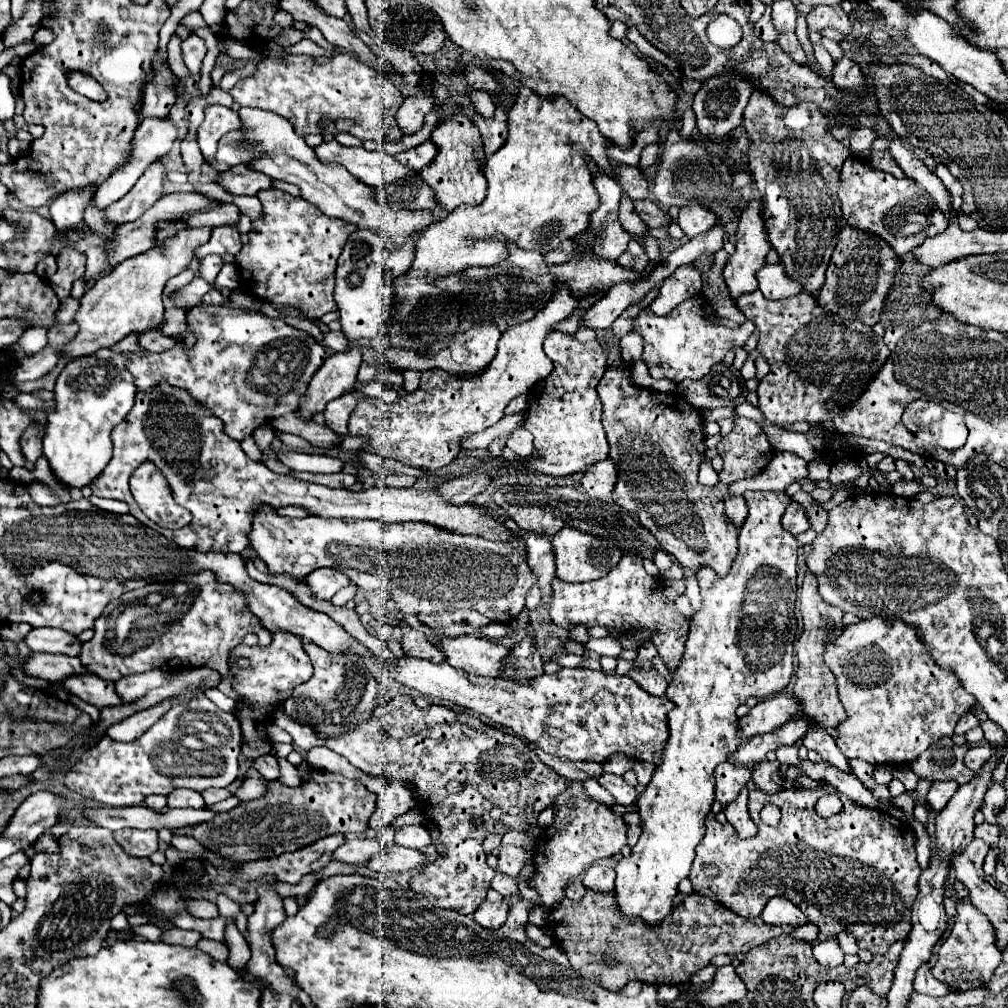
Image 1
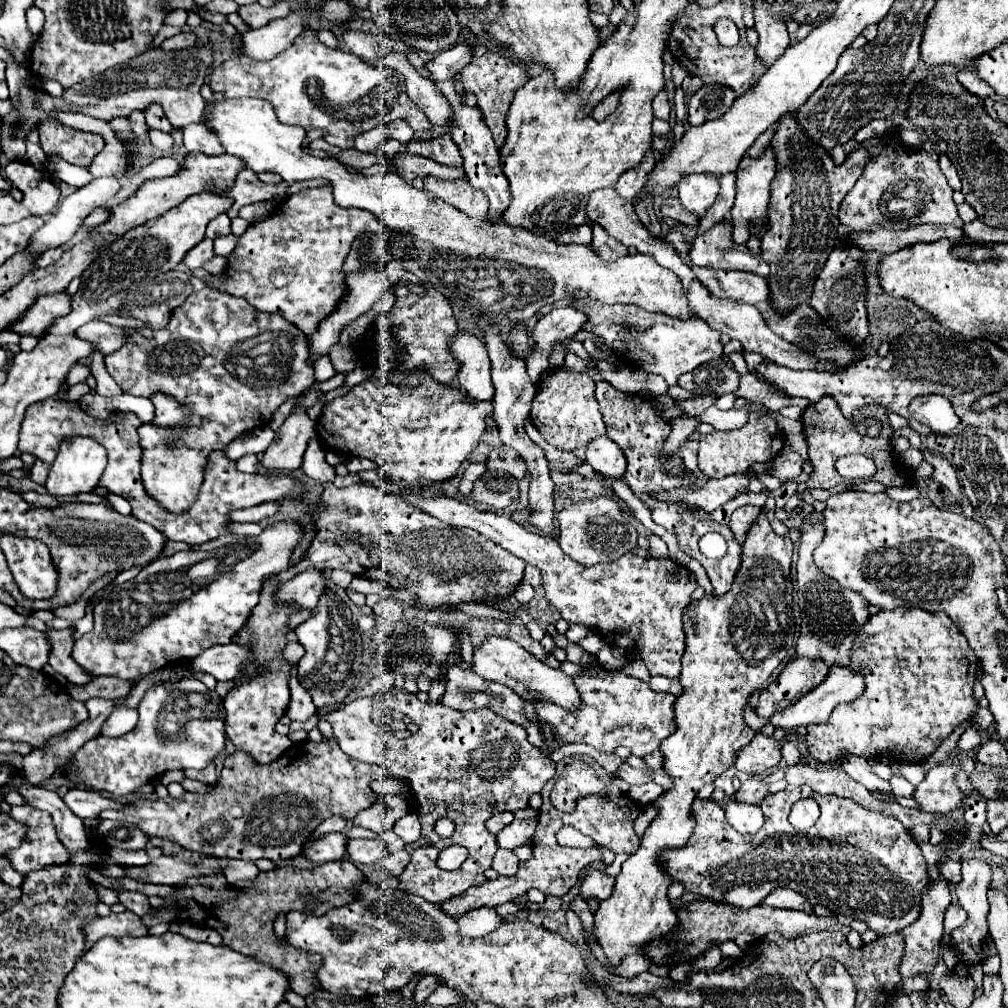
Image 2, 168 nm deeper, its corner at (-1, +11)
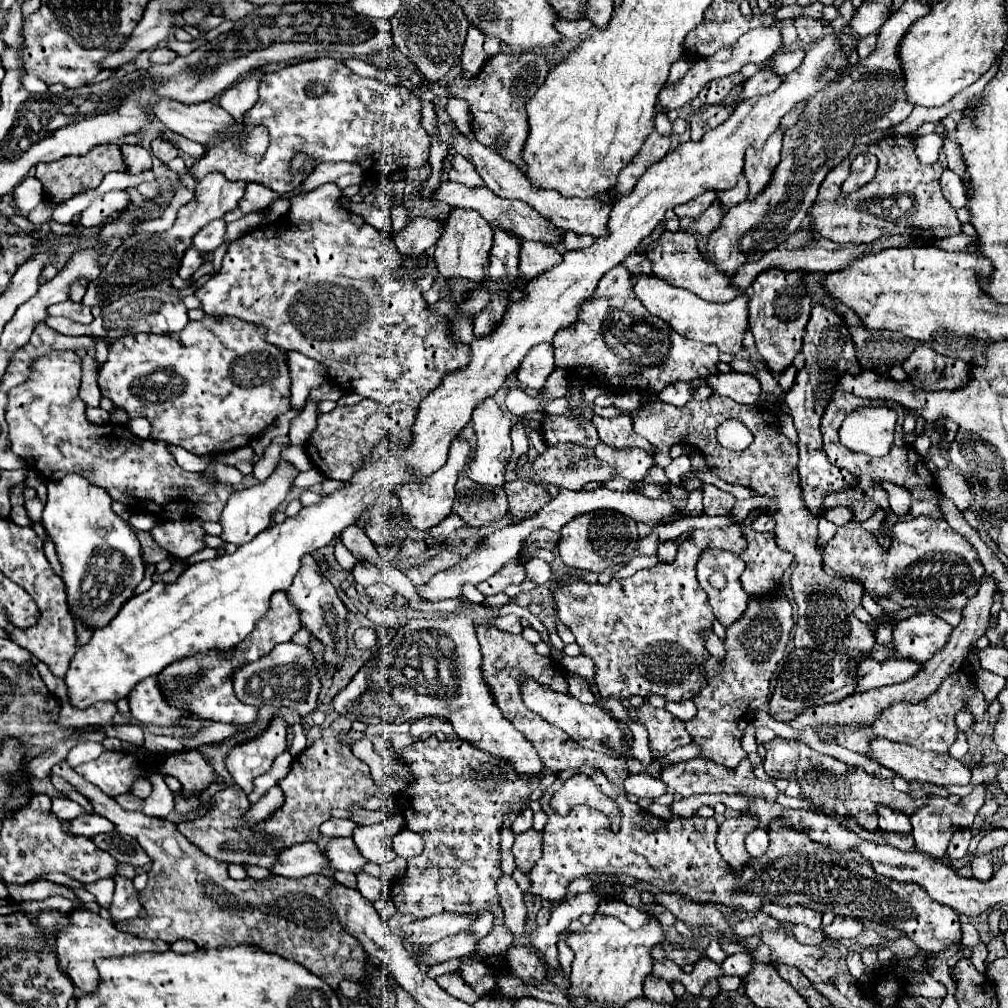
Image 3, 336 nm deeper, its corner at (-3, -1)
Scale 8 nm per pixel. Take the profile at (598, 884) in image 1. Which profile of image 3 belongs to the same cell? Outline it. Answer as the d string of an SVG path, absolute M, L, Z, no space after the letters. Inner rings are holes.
M602 899L598 905L598 913L602 915L612 915L616 919L620 919L622 923L626 923L630 929L640 929L640 925L644 925L648 921L648 915L642 911L638 911L636 907L630 907L622 901L614 901L614 899Z

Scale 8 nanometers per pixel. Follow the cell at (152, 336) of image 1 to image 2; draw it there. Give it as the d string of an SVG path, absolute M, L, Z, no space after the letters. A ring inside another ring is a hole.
M92 321L88 325L82 325L76 331L76 335L94 343L96 351L108 355L118 351L124 345L124 341L128 341L128 331L130 331L128 327L116 327L106 321Z

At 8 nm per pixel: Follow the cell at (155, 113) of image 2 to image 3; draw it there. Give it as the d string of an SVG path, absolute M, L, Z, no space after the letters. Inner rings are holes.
M158 137L152 141L152 153L162 161L162 163L170 163L174 157L178 157L178 149L164 137Z

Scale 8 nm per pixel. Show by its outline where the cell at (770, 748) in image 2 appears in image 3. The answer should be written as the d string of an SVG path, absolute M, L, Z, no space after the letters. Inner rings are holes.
M772 739L764 743L766 757L764 757L764 771L768 777L782 777L782 779L798 779L802 777L802 791L800 795L810 799L812 805L828 817L834 817L834 821L842 821L852 817L860 827L868 831L878 831L878 805L886 805L894 811L900 811L910 817L910 813L916 813L926 805L926 797L912 799L906 793L900 793L894 789L890 779L878 779L870 773L866 773L862 767L846 765L834 757L822 755L802 741L790 741L790 739Z

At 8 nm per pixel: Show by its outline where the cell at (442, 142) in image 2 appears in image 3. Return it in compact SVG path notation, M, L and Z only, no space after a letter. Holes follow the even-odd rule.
M456 155L452 161L450 181L466 185L466 187L482 187L484 185L484 181L478 175L478 171L474 169L474 165L470 161L466 161L462 155Z

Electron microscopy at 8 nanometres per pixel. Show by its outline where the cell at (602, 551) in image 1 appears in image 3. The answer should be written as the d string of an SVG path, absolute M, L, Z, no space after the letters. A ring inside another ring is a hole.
M598 513L598 515L580 515L566 523L560 531L558 553L564 565L572 569L584 569L602 573L606 569L620 569L632 557L636 557L638 549L638 527L630 517L612 515L612 513Z

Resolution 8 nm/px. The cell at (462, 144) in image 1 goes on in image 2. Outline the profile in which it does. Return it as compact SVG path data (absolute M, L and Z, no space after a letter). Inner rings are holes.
M428 177L424 179L424 189L470 217L486 219L488 215L488 197L484 197L480 189L472 187L468 177L460 177L456 181L436 181L436 177Z

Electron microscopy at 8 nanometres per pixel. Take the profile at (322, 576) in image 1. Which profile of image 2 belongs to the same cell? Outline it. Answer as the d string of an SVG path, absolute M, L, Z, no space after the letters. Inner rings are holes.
M306 569L280 585L278 589L278 599L284 603L296 603L302 609L314 609L318 605L320 595L328 589L324 571L320 569Z

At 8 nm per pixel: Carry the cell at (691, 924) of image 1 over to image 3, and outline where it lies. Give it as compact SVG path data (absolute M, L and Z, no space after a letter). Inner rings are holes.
M836 917L832 925L828 927L822 927L822 933L828 937L828 939L854 939L856 935L860 935L864 929L862 925L862 919L856 919L856 917Z

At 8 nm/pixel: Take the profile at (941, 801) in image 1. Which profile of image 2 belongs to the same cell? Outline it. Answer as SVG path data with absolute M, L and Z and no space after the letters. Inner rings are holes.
M938 765L928 771L926 779L918 785L914 799L928 813L948 813L962 801L962 793L956 785L956 765Z

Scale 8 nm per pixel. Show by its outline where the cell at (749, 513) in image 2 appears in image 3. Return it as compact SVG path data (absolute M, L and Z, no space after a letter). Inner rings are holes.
M748 525L742 527L742 531L748 537L748 549L740 555L746 563L746 569L740 575L742 589L748 593L748 597L772 597L784 571L794 561L794 555L778 549L772 531L756 533Z

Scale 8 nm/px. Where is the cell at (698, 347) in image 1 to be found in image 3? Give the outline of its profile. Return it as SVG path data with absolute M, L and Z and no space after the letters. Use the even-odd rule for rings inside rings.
M622 265L602 277L594 297L582 305L578 321L554 337L554 367L576 373L592 385L606 381L612 389L634 387L644 393L660 393L670 381L692 381L716 373L718 347L686 339L660 317L646 313L630 293L630 283L630 273Z

